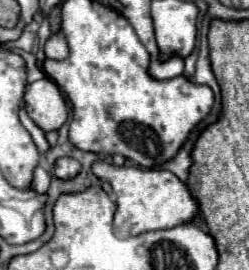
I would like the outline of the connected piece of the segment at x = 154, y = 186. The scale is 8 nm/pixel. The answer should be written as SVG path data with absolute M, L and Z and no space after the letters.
M95 161L91 171L101 181L107 181L117 195L115 227L131 223L131 233L139 235L155 229L171 229L191 221L199 213L197 201L191 197L187 187L165 169L141 169L141 167L117 167L107 161Z

